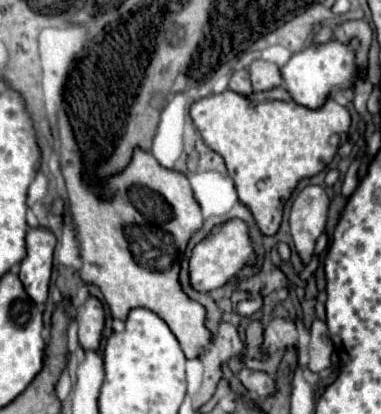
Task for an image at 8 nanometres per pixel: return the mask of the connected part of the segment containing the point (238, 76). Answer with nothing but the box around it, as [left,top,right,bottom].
[230,70,252,96]

